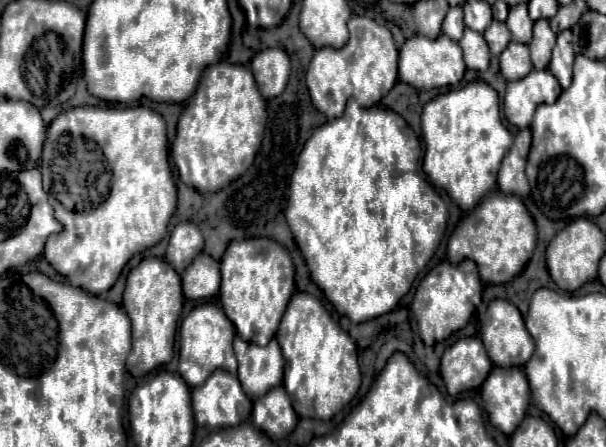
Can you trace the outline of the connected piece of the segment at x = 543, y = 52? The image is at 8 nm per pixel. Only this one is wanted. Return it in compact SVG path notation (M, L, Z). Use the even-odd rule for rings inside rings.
M548 20L534 22L534 38L528 46L530 46L532 64L534 64L536 70L546 70L548 68L554 44L556 44L556 34L550 30Z

